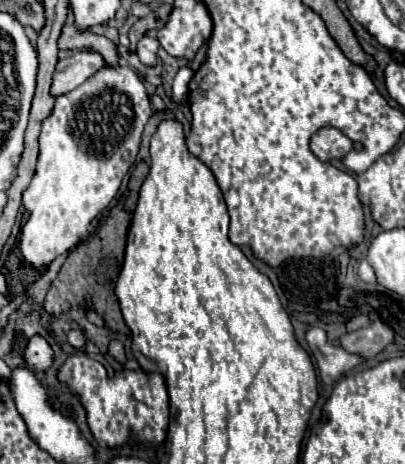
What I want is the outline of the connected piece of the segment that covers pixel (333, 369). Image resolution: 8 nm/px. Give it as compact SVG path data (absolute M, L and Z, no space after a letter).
M308 328L306 342L318 362L320 376L326 384L332 384L336 378L340 378L340 374L362 362L360 356L346 352L342 346L332 346L326 340L326 332L322 328Z

